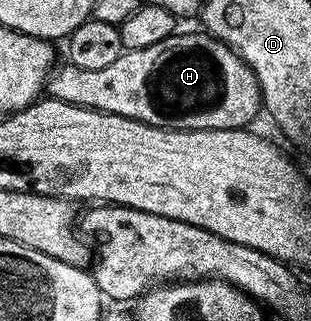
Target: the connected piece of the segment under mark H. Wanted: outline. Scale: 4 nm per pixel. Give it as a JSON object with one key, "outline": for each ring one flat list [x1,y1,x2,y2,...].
{"outline":[[207,31,182,32,146,46,145,49,121,51,102,70,86,70,71,62,53,67,48,74,46,92,51,99,61,100,74,106,93,108,149,124,155,128,177,128,178,130,230,130,248,128,256,115,261,115,260,87,250,66,228,44,223,44]]}

